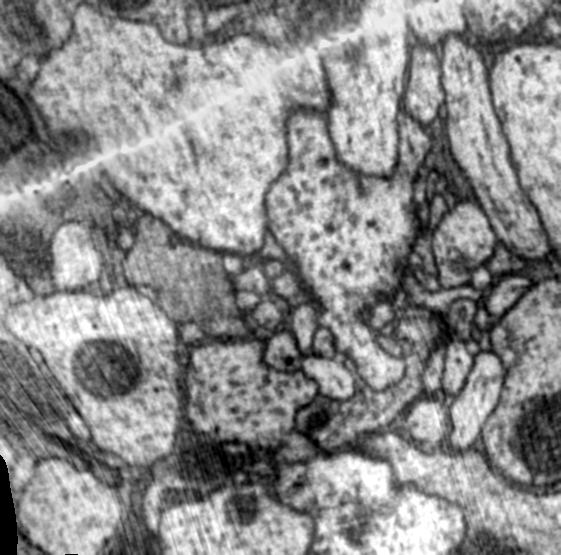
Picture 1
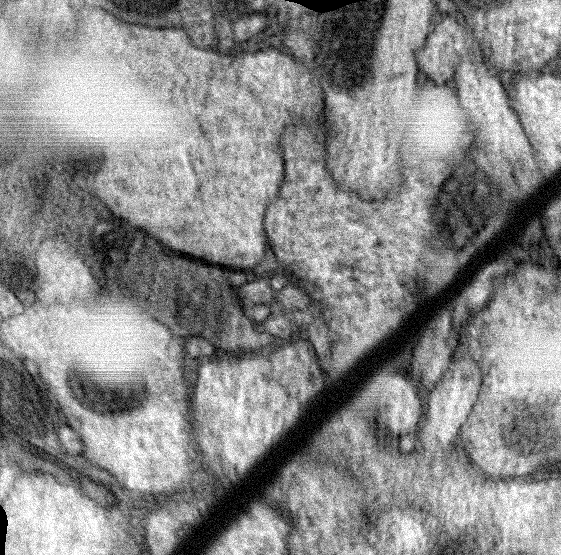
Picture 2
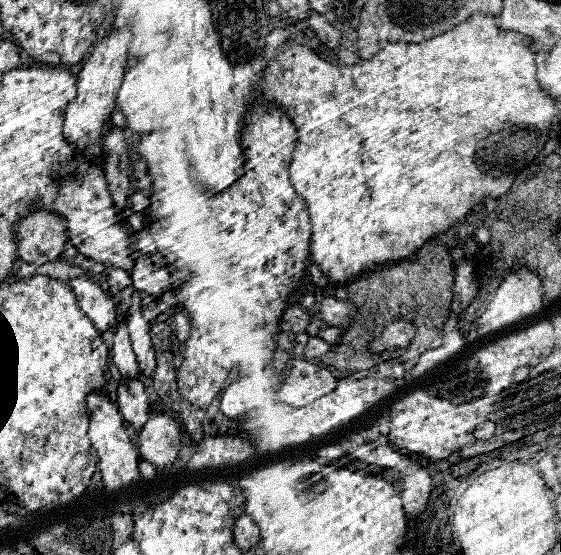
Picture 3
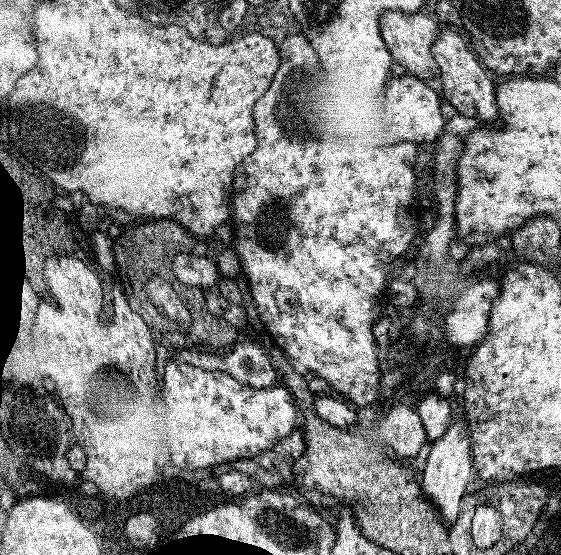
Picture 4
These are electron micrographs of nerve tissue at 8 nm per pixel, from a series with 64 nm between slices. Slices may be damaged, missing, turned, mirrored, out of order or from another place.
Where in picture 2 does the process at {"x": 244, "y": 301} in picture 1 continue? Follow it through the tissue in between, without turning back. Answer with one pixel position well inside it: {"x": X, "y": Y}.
{"x": 257, "y": 314}

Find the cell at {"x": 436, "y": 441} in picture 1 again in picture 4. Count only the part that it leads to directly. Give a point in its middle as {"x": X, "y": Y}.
{"x": 404, "y": 429}

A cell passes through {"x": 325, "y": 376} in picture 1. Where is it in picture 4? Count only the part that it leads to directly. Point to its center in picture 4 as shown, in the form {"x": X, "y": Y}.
{"x": 338, "y": 414}

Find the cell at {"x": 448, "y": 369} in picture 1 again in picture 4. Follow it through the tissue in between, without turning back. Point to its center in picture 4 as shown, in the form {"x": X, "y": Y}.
{"x": 436, "y": 413}

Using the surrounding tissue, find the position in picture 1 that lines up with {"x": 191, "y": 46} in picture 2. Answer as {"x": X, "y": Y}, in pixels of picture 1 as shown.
{"x": 165, "y": 41}

